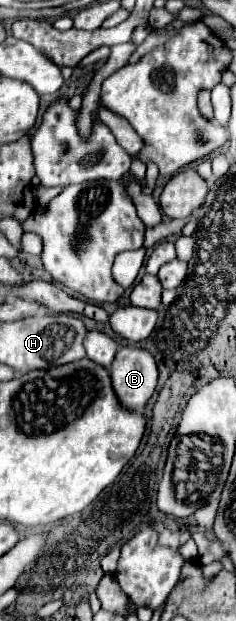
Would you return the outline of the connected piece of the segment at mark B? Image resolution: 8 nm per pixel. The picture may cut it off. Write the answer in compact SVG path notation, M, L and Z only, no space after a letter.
M119 349L109 375L117 401L129 411L141 411L157 387L157 363L145 349Z

